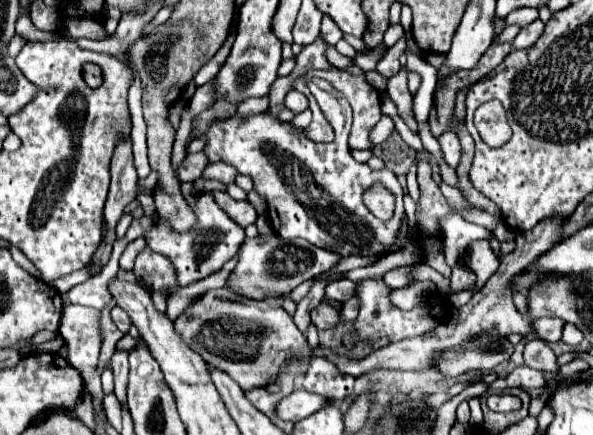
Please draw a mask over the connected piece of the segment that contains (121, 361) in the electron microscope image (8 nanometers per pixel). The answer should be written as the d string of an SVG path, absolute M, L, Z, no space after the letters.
M115 351L111 357L111 371L115 377L115 395L119 403L125 403L125 383L127 383L127 357L129 351Z

